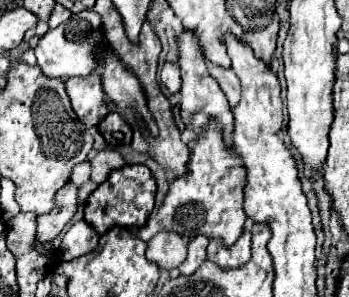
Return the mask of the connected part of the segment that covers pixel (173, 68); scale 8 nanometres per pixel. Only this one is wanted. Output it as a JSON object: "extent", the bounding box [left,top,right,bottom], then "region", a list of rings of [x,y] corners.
{"extent":[160,63,180,95],"region":[[[166,63],[162,67],[162,73],[160,73],[160,79],[164,83],[164,87],[174,95],[180,91],[180,67],[176,63]]]}

